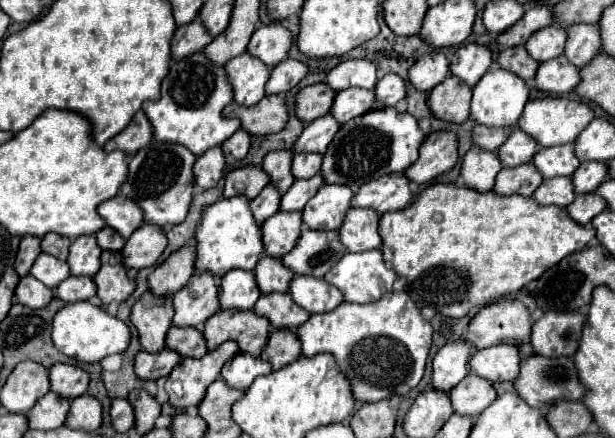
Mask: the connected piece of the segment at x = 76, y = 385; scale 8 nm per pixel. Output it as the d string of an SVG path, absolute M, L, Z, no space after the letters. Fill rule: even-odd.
M57 363L55 367L49 369L49 381L51 381L51 389L57 395L63 395L65 399L75 399L79 395L85 395L89 375L75 365Z

